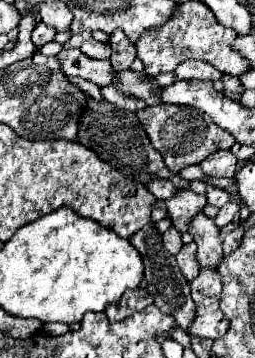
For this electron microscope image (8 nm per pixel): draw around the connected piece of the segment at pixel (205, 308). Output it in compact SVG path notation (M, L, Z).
M200 271L198 279L190 283L192 299L196 303L196 319L190 327L190 335L218 339L228 329L228 319L220 309L222 281L216 271Z

